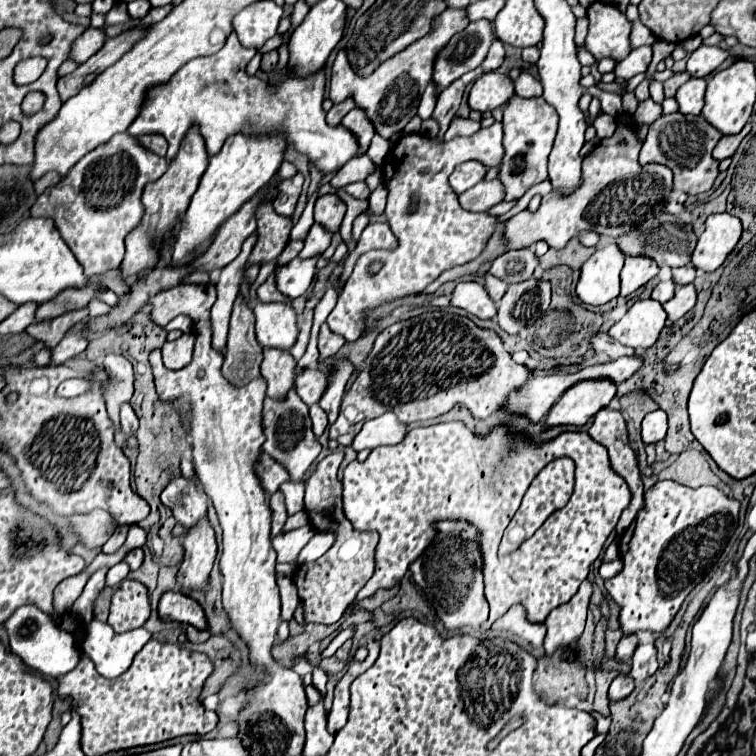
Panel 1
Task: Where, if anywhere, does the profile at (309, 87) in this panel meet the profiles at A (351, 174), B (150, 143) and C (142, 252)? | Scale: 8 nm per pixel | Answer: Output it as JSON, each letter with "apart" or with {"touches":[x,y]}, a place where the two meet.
{"A":{"touches":[346,162]},"B":{"touches":[162,136]},"C":{"touches":[185,134]}}

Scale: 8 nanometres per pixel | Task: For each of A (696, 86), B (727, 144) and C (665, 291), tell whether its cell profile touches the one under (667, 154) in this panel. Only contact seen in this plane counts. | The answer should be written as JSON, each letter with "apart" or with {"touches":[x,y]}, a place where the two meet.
{"A":{"touches":[688,114]},"B":{"touches":[712,151]},"C":"apart"}

